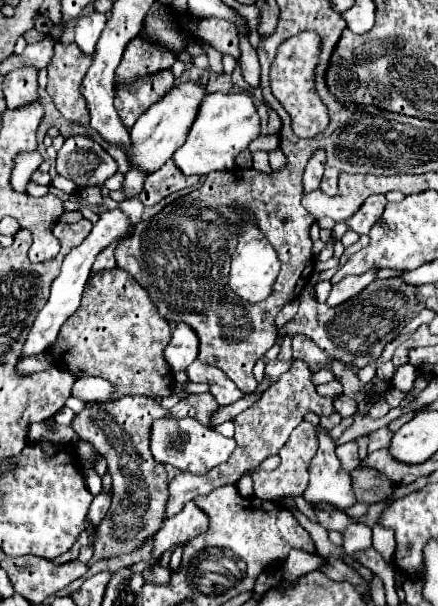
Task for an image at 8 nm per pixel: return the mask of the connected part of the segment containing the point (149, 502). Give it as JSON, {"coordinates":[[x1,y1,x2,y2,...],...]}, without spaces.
{"coordinates":[[202,393,202,395,190,395,188,399,182,399,178,403,178,409,164,409,160,407,152,397,140,397,140,395,128,395,122,397,118,401,94,401,94,403,86,403,86,407,76,413,76,417,72,419,72,429,76,431,76,435,82,441,88,441,96,447,96,451,106,459,108,463,108,471,112,475,112,505,104,517,104,521,98,527,98,537,96,537,96,545,94,545,94,555,90,559,90,565,94,561,102,561,102,559,110,559,110,557,120,557,126,553,136,551,138,547,142,547,152,535,158,533,158,529,162,527,162,521,166,519,166,501,168,501,168,475,164,465,156,463,152,459,150,453,150,425,154,419,160,417,194,417,200,423,204,423,206,427,212,427,212,415,218,411,218,403,214,401,214,397,210,393]]}

